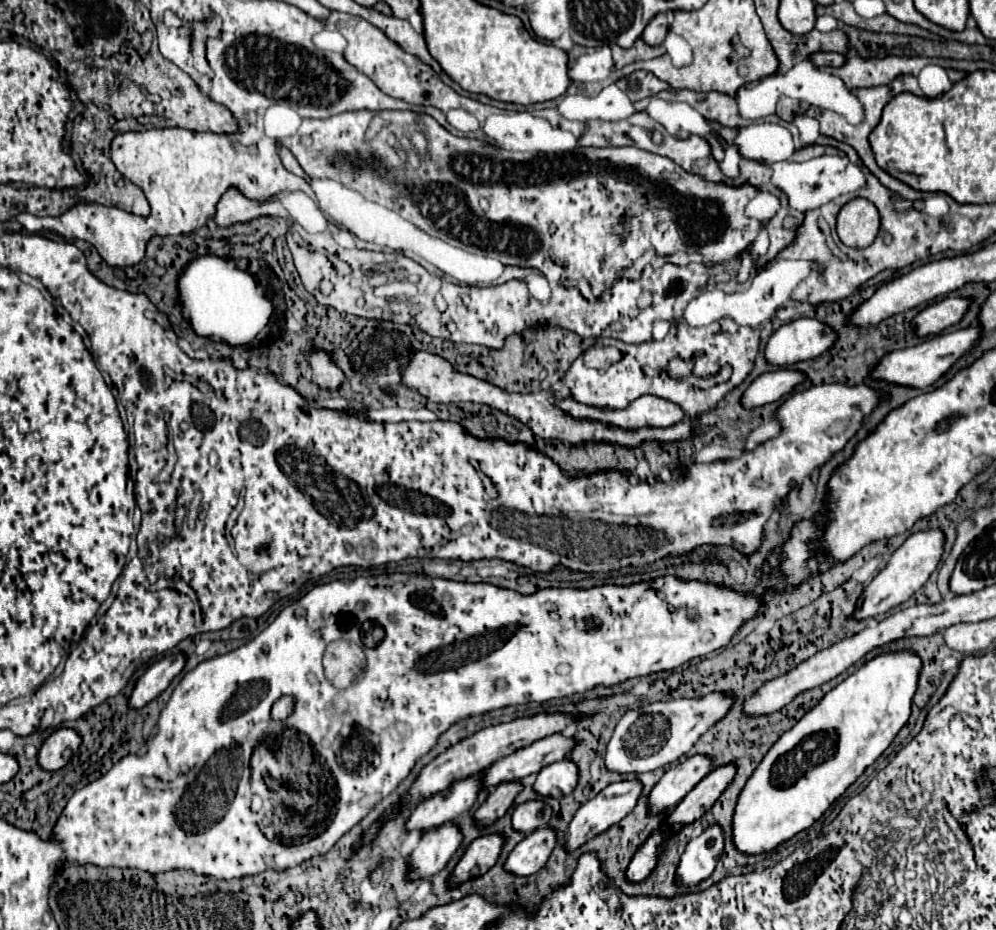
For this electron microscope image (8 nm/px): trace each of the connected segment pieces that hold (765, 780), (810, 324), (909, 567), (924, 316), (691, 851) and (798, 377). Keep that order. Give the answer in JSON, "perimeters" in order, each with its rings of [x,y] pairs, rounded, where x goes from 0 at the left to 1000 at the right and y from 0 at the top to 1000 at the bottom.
{"perimeters":[[[[916,698],[884,702],[861,717],[851,730],[841,734],[827,752],[811,765],[793,786],[789,786],[767,812],[755,835],[749,840],[735,878],[735,904],[745,919],[763,919],[779,913],[799,896],[815,889],[825,874],[876,823],[898,797],[914,771],[916,749],[922,741],[926,709]]],[[[799,343],[777,356],[769,371],[769,386],[775,392],[795,392],[819,386],[841,367],[841,358],[821,343]]],[[[934,569],[934,571],[922,571],[916,573],[894,599],[892,608],[876,623],[876,627],[867,633],[865,642],[863,642],[863,651],[857,659],[859,666],[869,666],[869,663],[878,663],[884,659],[894,657],[896,653],[912,646],[930,625],[932,620],[938,616],[938,612],[944,605],[948,592],[948,573],[944,569]]],[[[948,319],[918,341],[918,352],[924,362],[946,358],[960,349],[972,334],[978,319]]],[[[721,887],[705,894],[703,900],[689,909],[689,915],[685,917],[679,934],[679,949],[685,954],[697,954],[711,945],[721,928],[721,922],[725,919],[725,913],[727,902]]],[[[779,397],[779,399],[767,401],[761,408],[757,408],[755,414],[749,418],[745,427],[745,435],[749,440],[755,440],[755,438],[765,438],[769,433],[783,431],[807,410],[811,410],[811,403],[799,397]]]]}

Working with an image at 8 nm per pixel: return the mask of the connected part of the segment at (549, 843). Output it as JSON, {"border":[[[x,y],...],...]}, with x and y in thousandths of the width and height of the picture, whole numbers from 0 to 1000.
{"border":[[[538,891],[514,913],[506,928],[506,937],[518,943],[536,941],[540,934],[544,934],[544,930],[548,930],[556,906],[558,900],[554,891]]]}

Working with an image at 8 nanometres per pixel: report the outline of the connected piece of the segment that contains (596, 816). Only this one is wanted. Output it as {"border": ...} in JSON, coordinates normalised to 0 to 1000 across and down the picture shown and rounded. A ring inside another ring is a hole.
{"border":[[[622,840],[622,842],[610,844],[604,853],[600,853],[596,859],[592,859],[588,866],[584,866],[584,868],[578,872],[578,876],[574,878],[574,883],[572,883],[572,889],[570,889],[570,896],[568,896],[566,915],[568,915],[568,917],[578,915],[580,911],[584,911],[586,906],[590,906],[592,902],[596,902],[598,898],[606,896],[606,894],[608,894],[610,889],[614,889],[616,885],[624,883],[624,881],[637,870],[643,851],[645,851],[643,840]]]}

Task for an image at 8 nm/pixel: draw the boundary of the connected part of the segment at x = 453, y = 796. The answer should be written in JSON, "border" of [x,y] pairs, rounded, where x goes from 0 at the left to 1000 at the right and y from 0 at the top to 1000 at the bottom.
{"border":[[[470,835],[468,840],[458,840],[456,844],[452,844],[452,848],[448,848],[448,853],[440,853],[418,866],[418,870],[408,883],[408,894],[420,891],[428,896],[448,885],[454,885],[474,868],[480,851],[482,848],[478,835]]]}

